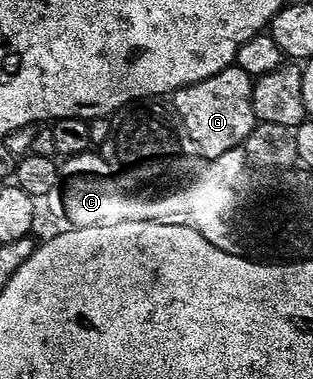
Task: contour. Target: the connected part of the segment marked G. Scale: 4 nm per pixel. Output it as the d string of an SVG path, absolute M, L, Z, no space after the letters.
M233 64L208 79L200 79L200 83L178 89L172 95L172 109L186 132L186 138L207 162L241 145L254 130L256 118L252 111L253 86L254 82L248 74Z

